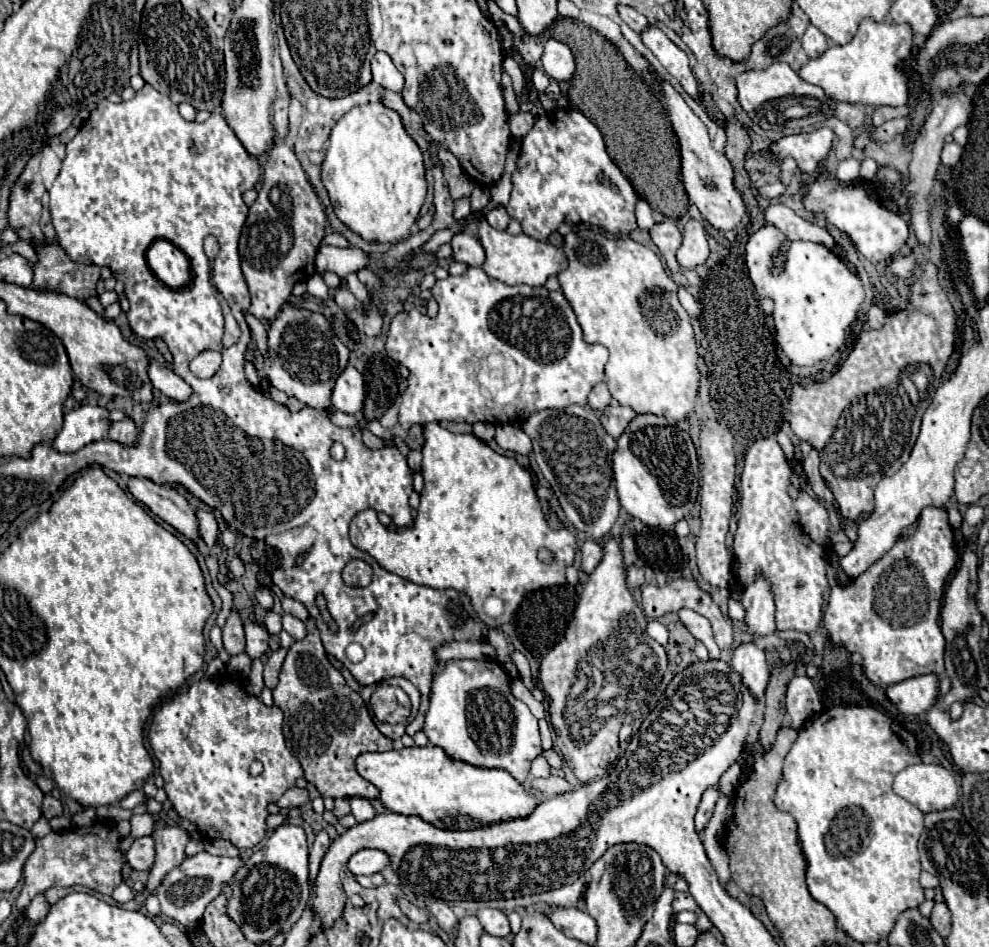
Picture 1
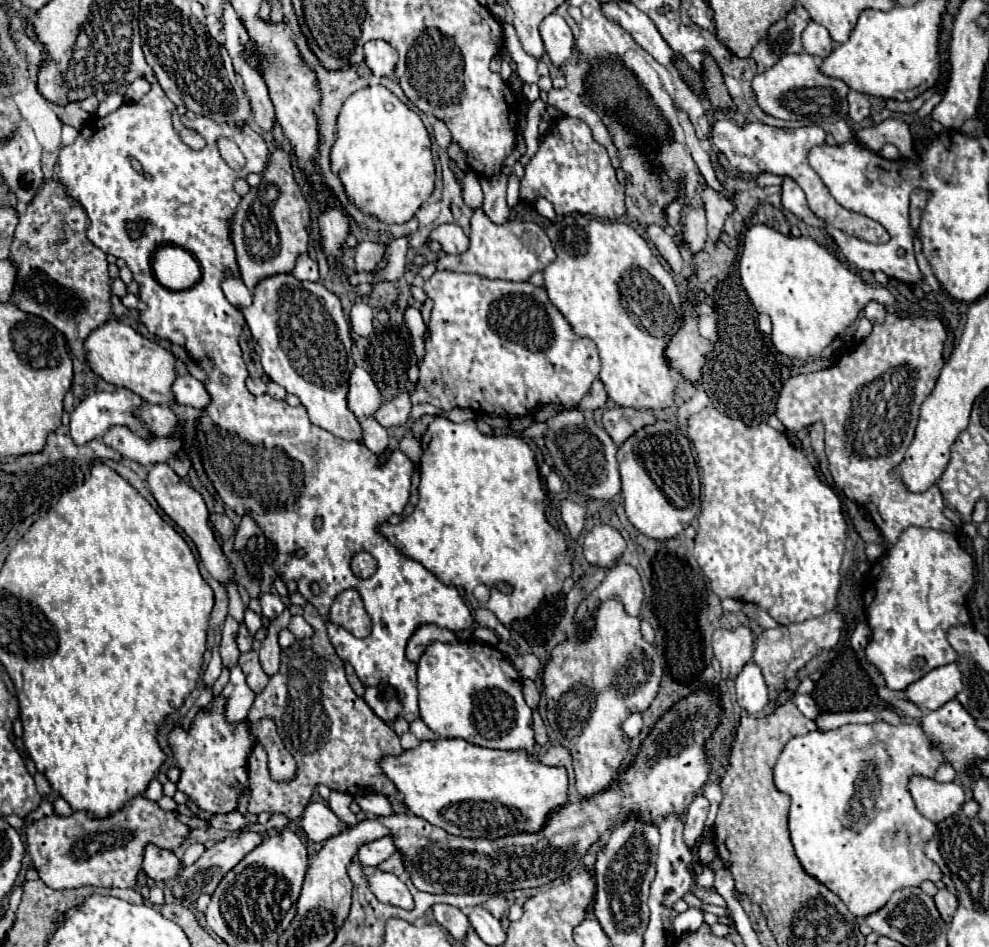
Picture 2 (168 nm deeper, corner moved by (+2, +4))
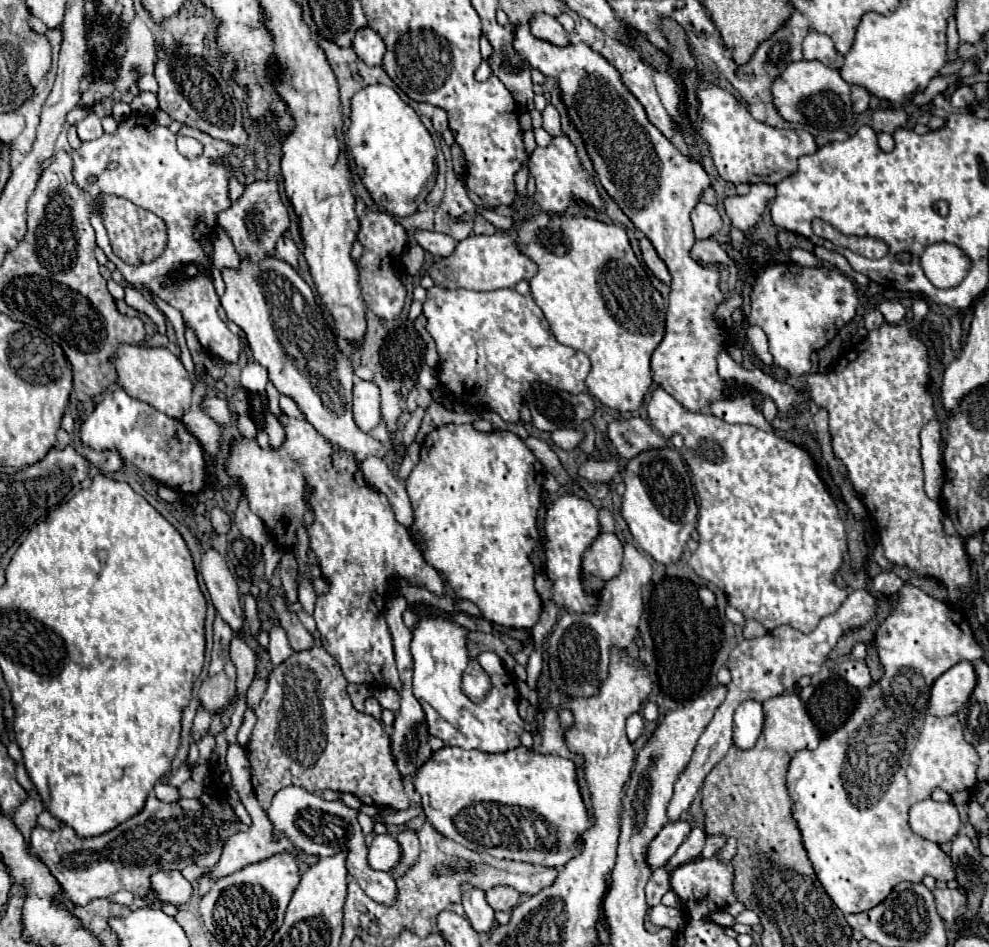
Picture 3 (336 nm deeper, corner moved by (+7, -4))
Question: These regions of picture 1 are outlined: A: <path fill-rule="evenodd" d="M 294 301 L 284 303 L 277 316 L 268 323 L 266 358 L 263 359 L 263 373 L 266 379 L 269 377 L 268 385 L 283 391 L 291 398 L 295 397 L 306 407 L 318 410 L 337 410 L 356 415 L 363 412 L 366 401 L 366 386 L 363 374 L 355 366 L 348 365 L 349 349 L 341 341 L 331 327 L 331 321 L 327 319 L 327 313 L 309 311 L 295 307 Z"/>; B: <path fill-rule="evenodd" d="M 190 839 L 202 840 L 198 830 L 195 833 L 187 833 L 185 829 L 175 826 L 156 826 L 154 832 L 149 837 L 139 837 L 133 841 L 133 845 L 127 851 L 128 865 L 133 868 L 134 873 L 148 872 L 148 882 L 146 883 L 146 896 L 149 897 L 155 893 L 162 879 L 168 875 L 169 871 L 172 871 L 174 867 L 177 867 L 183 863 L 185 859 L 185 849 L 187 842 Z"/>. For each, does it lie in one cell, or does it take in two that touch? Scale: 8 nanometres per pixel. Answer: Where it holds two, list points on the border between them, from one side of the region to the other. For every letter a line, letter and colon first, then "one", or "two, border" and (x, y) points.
A: two, border (348, 365), (333, 384), (332, 393), (329, 396), (332, 409)
B: two, border (150, 835), (154, 842), (155, 857), (154, 863), (148, 872)

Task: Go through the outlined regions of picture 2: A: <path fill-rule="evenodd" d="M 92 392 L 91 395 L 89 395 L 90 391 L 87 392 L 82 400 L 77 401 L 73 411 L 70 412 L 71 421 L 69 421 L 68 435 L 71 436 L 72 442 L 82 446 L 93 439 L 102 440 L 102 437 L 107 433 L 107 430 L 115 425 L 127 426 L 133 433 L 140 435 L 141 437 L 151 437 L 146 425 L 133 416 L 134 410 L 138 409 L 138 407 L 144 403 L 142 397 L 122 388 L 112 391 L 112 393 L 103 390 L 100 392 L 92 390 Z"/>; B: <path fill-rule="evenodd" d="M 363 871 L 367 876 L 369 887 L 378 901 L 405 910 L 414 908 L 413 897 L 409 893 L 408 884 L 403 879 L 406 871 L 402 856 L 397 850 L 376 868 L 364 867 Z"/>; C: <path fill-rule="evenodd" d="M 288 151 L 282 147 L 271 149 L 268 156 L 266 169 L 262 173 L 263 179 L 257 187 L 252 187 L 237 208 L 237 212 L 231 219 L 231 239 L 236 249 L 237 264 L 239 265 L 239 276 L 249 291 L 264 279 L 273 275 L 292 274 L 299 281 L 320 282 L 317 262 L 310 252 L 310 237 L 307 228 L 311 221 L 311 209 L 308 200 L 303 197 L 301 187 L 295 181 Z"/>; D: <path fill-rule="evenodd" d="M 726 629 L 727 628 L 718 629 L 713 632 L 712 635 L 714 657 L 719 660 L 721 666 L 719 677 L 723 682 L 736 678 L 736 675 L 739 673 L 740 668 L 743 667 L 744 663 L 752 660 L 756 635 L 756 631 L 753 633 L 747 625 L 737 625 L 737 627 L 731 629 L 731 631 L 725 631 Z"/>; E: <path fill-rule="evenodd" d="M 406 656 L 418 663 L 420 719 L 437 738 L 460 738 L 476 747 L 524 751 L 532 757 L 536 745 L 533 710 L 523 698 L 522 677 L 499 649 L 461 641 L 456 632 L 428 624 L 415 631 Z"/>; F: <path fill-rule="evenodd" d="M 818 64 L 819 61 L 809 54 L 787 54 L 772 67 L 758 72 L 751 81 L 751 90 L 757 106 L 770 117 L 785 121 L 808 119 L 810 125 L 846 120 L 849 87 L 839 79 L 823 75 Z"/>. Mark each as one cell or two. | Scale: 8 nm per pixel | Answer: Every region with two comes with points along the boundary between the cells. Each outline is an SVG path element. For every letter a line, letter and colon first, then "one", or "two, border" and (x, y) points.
A: one
B: two, border (375, 868), (391, 872), (402, 879)
C: two, border (310, 254), (304, 253), (297, 258), (292, 273)
D: one
E: two, border (460, 641), (454, 644), (433, 642), (422, 653), (418, 662)
F: one

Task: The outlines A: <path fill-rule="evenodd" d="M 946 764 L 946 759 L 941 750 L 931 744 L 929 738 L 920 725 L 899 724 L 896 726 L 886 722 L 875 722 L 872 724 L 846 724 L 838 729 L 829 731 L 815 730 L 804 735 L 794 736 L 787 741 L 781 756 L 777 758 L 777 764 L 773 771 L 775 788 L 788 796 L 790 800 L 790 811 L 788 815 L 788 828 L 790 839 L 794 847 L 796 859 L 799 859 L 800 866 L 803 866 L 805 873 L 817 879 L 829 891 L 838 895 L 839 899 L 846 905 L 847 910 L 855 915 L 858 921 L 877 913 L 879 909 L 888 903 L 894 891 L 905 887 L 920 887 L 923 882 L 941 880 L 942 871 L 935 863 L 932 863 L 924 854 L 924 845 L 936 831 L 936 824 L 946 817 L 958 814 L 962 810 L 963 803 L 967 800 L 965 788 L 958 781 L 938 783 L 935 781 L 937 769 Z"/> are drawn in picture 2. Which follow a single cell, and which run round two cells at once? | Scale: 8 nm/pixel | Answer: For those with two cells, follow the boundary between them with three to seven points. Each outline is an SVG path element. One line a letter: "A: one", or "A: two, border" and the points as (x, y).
A: two, border (933, 778), (915, 774), (908, 781), (907, 787), (914, 806), (925, 817), (936, 823)

